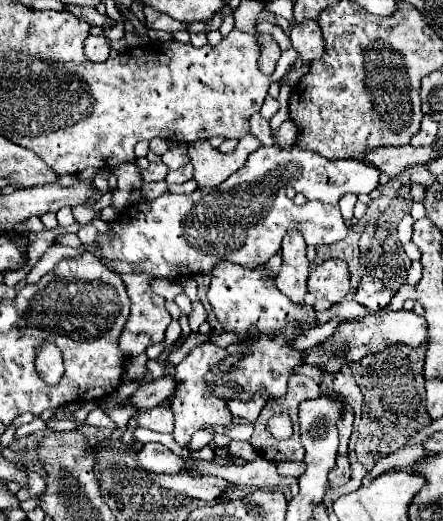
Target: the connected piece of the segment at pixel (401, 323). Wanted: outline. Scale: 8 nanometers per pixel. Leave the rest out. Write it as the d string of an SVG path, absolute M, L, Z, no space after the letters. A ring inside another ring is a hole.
M399 311L399 313L371 313L367 317L347 319L335 327L335 333L327 337L323 343L303 351L303 363L313 367L321 367L327 373L337 373L351 361L357 361L365 355L377 353L379 347L385 349L391 343L403 343L411 347L419 347L427 341L427 323L423 317L415 315L413 311Z

